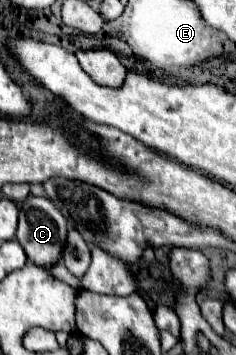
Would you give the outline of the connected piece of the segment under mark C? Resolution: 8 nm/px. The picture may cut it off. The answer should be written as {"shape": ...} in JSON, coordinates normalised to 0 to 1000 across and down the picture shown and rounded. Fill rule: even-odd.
{"shape":[[[119,552],[85,575],[85,620],[76,620],[68,670],[76,670],[85,693],[102,699],[110,721],[144,744],[161,744],[161,749],[212,749],[212,744],[229,744],[229,738],[254,732],[254,715],[263,715],[263,699],[271,699],[271,682],[280,682],[280,614],[229,580],[229,569],[212,569],[203,558]]]}

